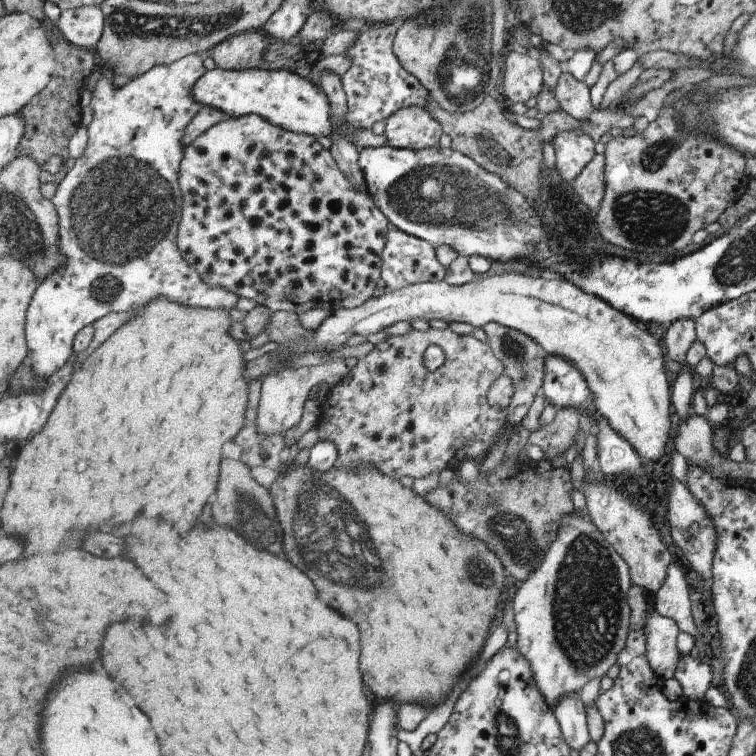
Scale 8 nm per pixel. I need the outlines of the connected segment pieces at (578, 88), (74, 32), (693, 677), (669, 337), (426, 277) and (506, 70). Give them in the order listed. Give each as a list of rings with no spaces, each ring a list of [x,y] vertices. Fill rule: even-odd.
[[[563,72],[557,78],[557,84],[553,88],[555,100],[561,106],[563,114],[569,114],[575,120],[587,120],[593,112],[589,104],[589,86],[585,82],[579,82],[569,72]]]
[[[79,6],[61,12],[55,24],[63,32],[65,40],[85,50],[95,50],[105,34],[105,12],[101,6]]]
[[[681,656],[681,662],[673,674],[673,678],[681,684],[683,696],[687,700],[705,700],[703,694],[707,688],[711,688],[711,672],[705,660],[699,660],[697,656]]]
[[[677,320],[665,328],[663,346],[667,352],[667,358],[675,362],[685,362],[689,348],[697,340],[695,334],[695,320]]]
[[[391,228],[389,234],[389,244],[385,248],[385,272],[383,272],[383,280],[387,282],[387,286],[395,292],[395,290],[403,290],[409,286],[417,286],[417,284],[437,284],[443,282],[447,278],[447,268],[437,262],[437,254],[435,254],[435,246],[427,240],[421,240],[417,236],[411,236],[403,230]]]
[[[511,52],[505,56],[503,66],[503,96],[507,96],[513,102],[529,104],[529,98],[539,94],[541,90],[541,70],[537,58]]]

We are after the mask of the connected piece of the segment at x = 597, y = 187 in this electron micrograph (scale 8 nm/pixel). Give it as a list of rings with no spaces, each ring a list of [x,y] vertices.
[[[595,154],[593,160],[587,162],[583,172],[573,180],[573,190],[579,196],[579,200],[589,210],[599,210],[599,204],[605,196],[605,154]]]

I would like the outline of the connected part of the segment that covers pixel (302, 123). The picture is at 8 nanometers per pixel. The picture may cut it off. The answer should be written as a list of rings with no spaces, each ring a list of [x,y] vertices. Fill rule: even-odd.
[[[215,68],[207,72],[195,86],[195,98],[203,106],[215,106],[225,110],[231,118],[259,114],[269,122],[287,128],[297,134],[309,136],[331,136],[335,132],[333,124],[333,104],[327,92],[313,84],[311,78],[303,78],[289,70],[223,70]]]

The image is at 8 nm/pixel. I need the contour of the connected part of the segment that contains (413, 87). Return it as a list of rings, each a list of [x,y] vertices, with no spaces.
[[[373,24],[371,28],[365,28],[359,32],[357,42],[351,50],[347,50],[343,56],[353,56],[353,68],[343,76],[343,84],[349,98],[349,114],[345,116],[349,128],[355,130],[369,130],[379,120],[389,120],[403,108],[411,106],[427,106],[427,96],[431,94],[425,84],[411,74],[401,60],[395,54],[395,40],[397,40],[399,24]]]

